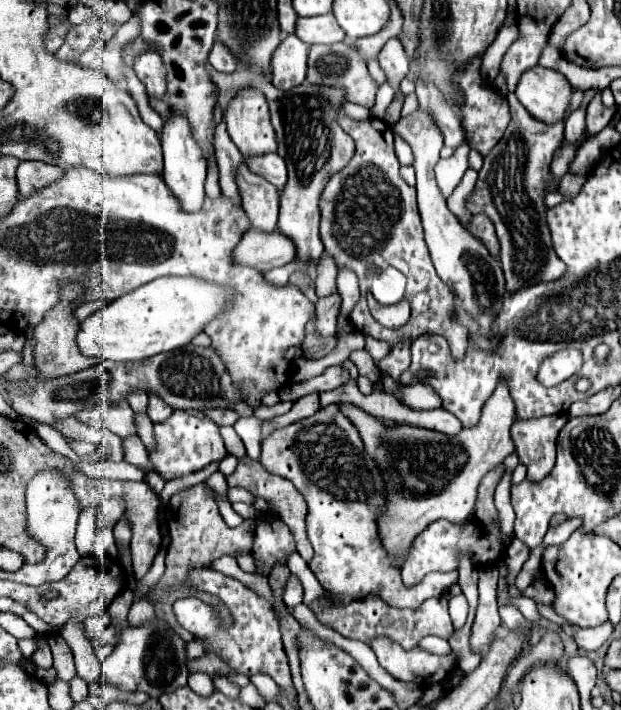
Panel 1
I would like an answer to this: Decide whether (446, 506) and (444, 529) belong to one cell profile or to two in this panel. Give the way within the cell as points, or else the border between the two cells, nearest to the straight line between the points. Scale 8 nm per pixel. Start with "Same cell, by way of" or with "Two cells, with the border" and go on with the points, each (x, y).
Two cells, with the border (411, 551), (419, 534), (422, 534), (433, 522), (440, 519), (446, 519), (456, 524), (465, 522), (467, 516), (474, 510), (479, 484)

